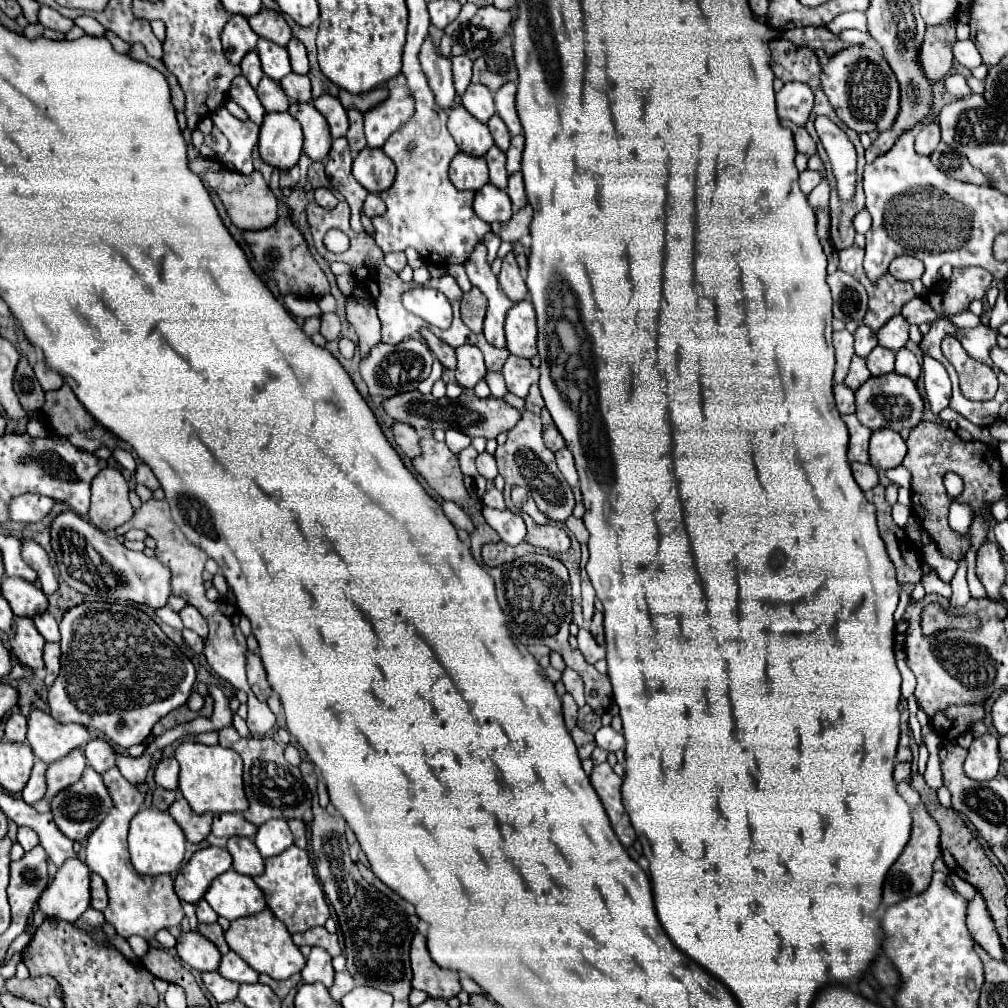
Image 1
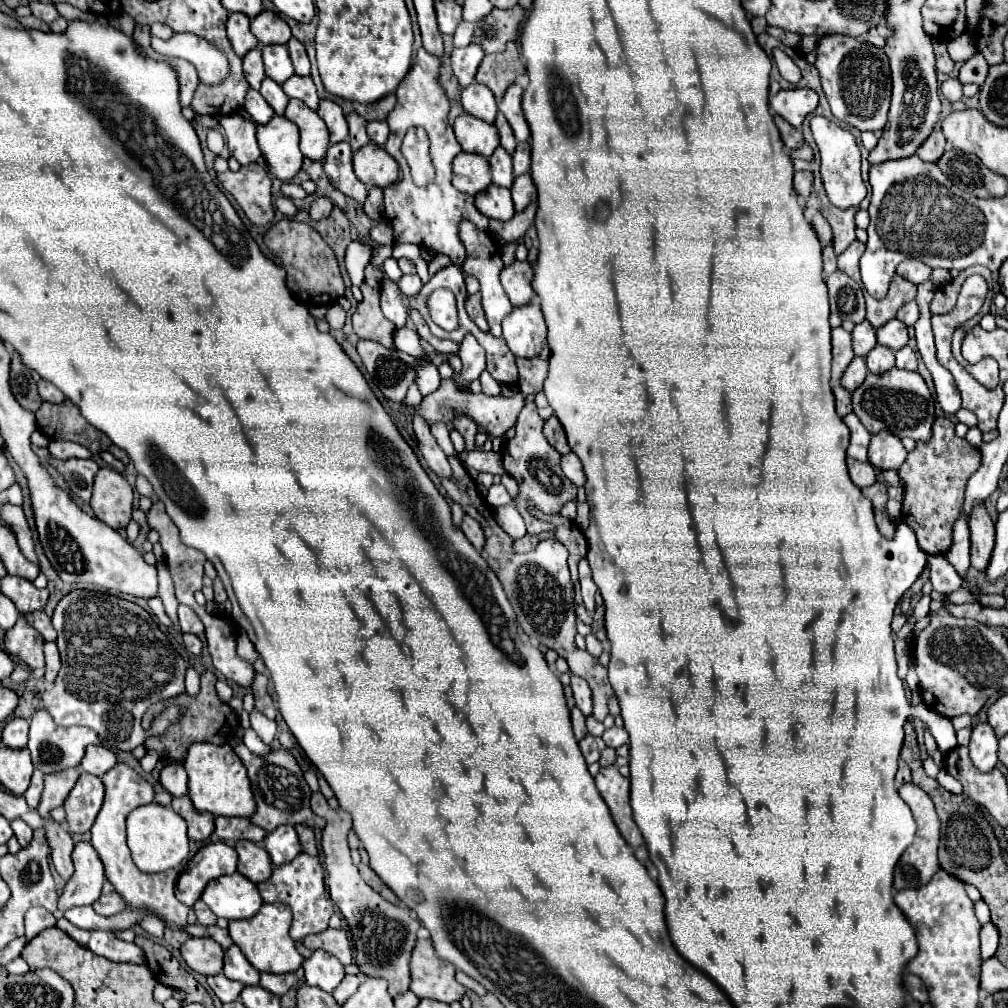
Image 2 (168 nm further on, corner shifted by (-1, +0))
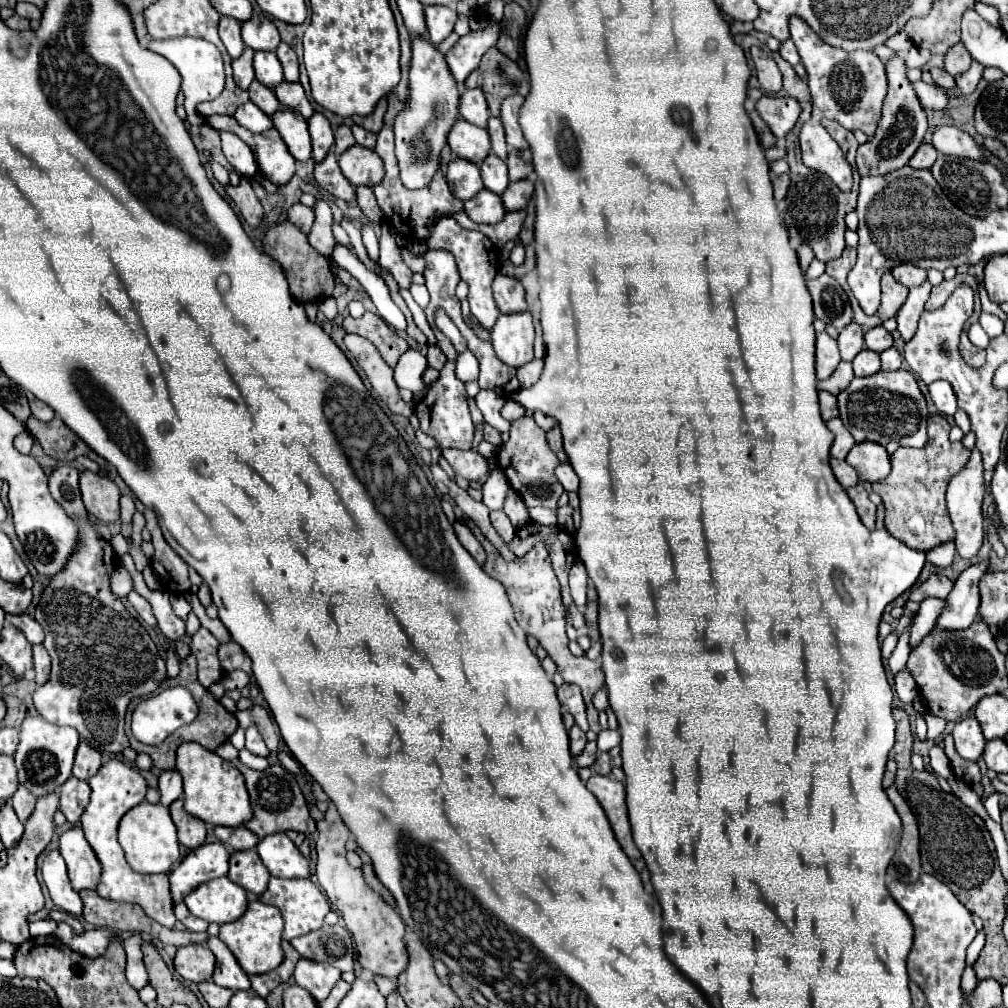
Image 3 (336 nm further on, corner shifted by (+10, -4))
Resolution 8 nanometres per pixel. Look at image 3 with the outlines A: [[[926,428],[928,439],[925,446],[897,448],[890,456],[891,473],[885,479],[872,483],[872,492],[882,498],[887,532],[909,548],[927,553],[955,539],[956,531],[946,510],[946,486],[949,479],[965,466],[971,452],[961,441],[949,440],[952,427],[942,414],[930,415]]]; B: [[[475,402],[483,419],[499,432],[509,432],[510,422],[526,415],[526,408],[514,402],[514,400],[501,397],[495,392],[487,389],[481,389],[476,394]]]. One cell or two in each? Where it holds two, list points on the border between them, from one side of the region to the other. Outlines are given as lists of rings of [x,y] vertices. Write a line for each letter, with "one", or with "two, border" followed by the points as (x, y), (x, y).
A: one
B: two, border (506, 398), (499, 413), (509, 422)

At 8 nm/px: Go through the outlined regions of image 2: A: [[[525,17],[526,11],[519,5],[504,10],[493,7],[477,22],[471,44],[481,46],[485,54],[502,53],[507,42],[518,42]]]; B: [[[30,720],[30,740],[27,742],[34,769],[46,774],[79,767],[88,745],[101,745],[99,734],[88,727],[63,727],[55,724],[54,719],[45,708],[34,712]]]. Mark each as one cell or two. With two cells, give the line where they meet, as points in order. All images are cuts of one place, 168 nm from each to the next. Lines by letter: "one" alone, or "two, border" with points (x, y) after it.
A: one
B: one

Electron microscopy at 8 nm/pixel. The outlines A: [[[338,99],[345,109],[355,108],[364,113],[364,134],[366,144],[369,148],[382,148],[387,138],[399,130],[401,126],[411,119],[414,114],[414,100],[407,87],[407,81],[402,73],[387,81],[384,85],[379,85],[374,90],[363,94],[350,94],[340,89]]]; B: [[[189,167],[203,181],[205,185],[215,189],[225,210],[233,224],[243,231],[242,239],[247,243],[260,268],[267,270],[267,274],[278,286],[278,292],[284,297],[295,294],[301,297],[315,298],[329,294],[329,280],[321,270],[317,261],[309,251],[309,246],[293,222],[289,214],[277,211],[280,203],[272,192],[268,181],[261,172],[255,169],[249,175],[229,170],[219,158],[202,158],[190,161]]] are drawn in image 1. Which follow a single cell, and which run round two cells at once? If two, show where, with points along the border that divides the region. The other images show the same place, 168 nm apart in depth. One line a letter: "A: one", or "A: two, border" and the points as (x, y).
A: two, border (385, 84), (387, 97), (364, 113)
B: two, border (280, 213), (274, 222), (262, 229), (243, 231)

